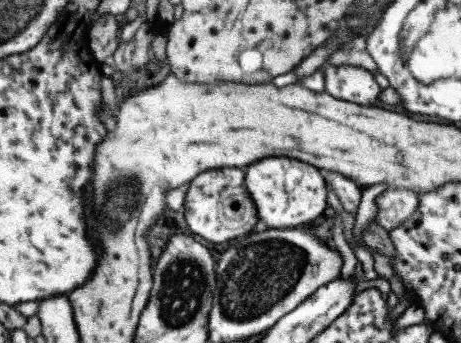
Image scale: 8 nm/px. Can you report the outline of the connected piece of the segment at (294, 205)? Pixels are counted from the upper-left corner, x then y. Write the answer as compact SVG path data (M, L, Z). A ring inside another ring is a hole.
M289 158L257 160L246 167L244 185L254 202L258 220L269 228L298 227L313 221L327 207L325 204L327 186L321 176L323 170L317 170L313 166L307 166L299 160L289 160Z

